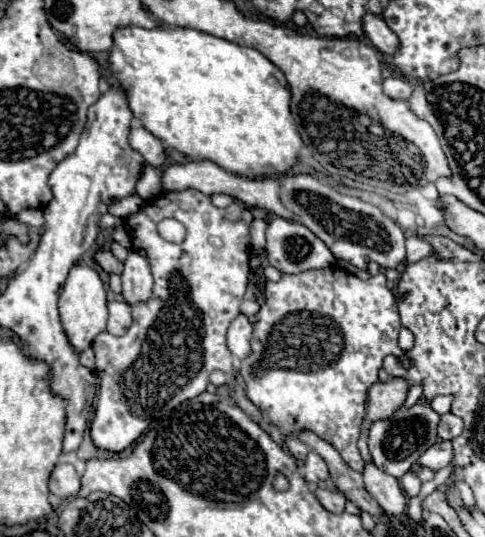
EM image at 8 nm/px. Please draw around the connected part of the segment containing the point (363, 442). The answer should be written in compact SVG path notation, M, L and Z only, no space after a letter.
M389 379L387 383L377 381L369 389L366 413L361 425L361 435L358 440L358 449L365 462L372 461L367 444L369 427L375 421L389 419L405 403L407 391L409 391L409 385L407 385L405 379Z

